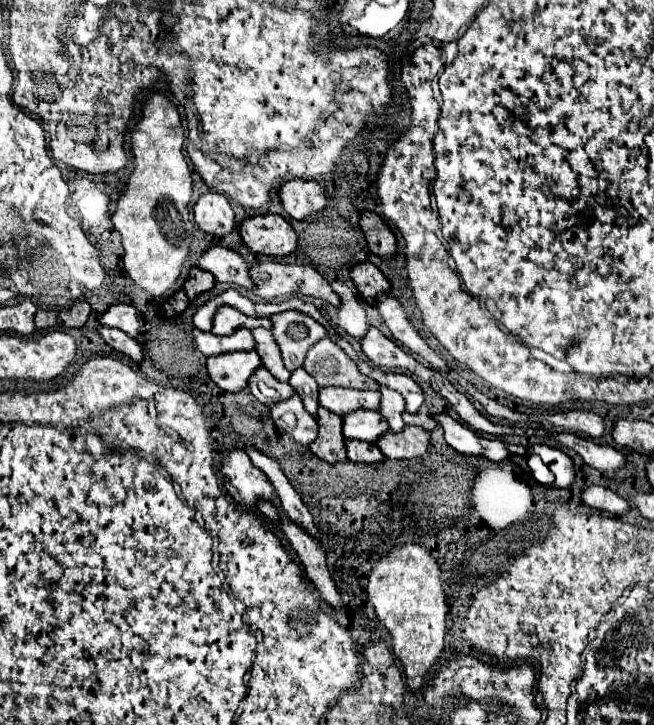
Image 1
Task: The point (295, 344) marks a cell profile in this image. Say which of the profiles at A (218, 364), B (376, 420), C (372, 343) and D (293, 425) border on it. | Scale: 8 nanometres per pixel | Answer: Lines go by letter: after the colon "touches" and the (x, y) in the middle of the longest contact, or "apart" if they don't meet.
A: apart
B: apart
C: apart
D: apart

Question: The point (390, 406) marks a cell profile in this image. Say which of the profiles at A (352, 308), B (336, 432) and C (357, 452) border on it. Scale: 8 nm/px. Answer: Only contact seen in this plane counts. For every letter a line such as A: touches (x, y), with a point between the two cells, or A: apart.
A: apart
B: apart
C: apart

